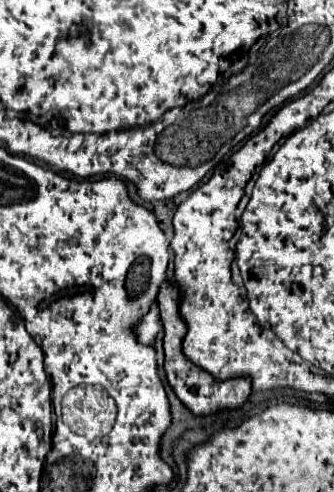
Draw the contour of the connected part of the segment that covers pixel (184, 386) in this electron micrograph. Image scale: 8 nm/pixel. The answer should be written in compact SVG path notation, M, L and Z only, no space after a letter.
M163 281L161 285L161 293L157 297L159 309L161 309L161 321L165 327L165 339L163 339L163 347L165 347L165 375L167 381L171 385L171 389L175 391L175 395L181 399L181 403L193 413L193 415L213 415L217 411L227 411L227 409L237 409L241 407L251 393L251 383L243 381L243 379L235 379L235 381L223 381L223 385L215 385L215 381L211 381L209 373L203 373L203 369L195 369L195 365L191 365L191 361L187 361L181 353L181 341L185 337L185 323L179 317L179 291L177 287L169 285L167 281Z

